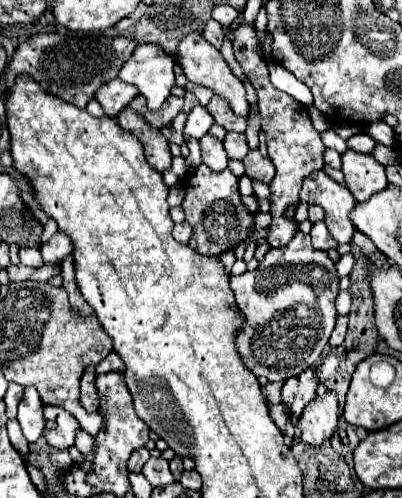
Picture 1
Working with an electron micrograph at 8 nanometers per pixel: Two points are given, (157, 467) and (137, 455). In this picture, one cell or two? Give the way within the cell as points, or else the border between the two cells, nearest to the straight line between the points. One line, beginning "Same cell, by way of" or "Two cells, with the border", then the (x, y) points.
Two cells, with the border (141, 473), (144, 464), (146, 464), (146, 462), (151, 457)

